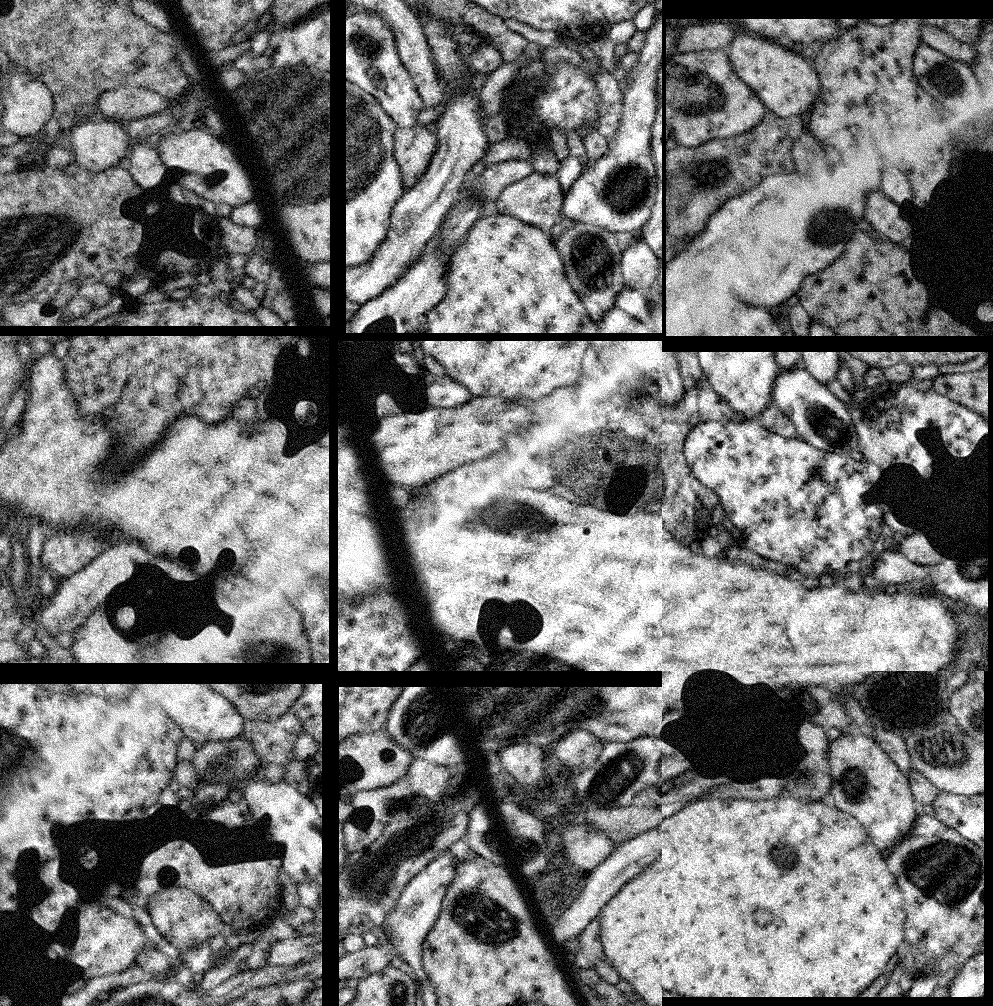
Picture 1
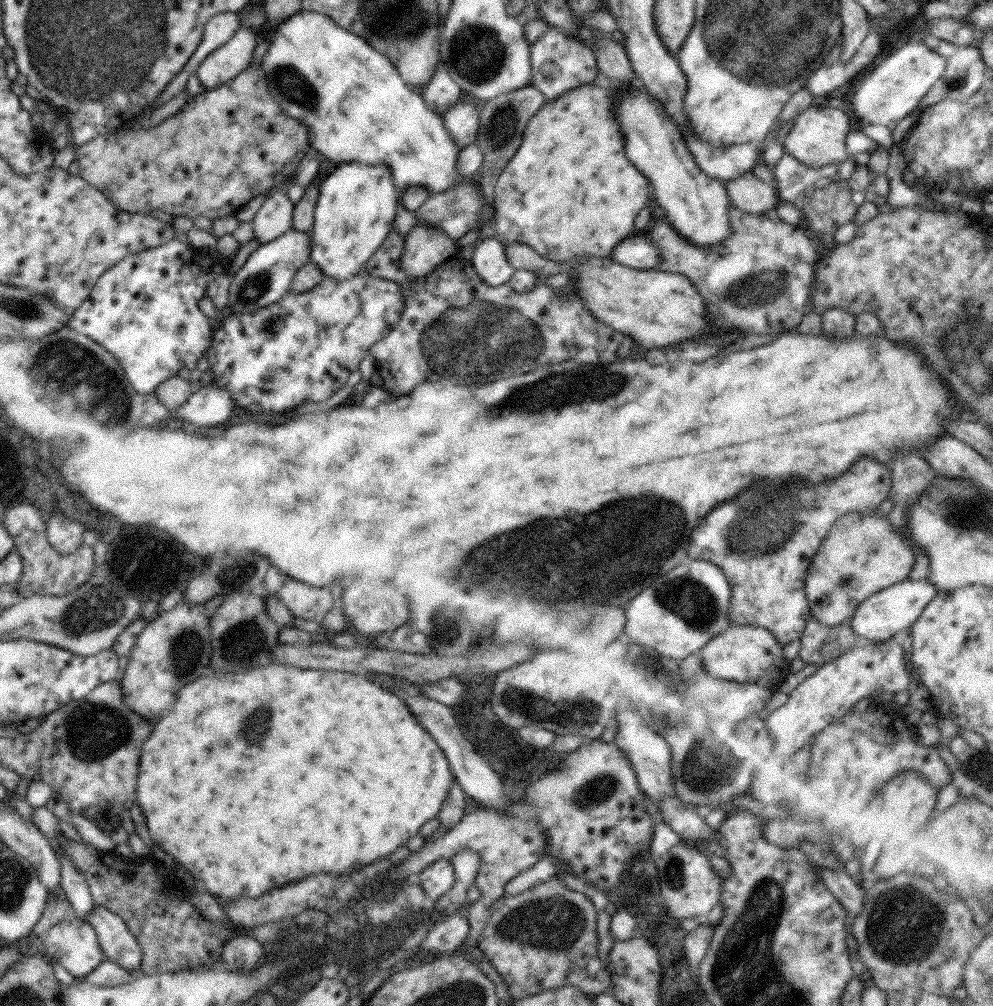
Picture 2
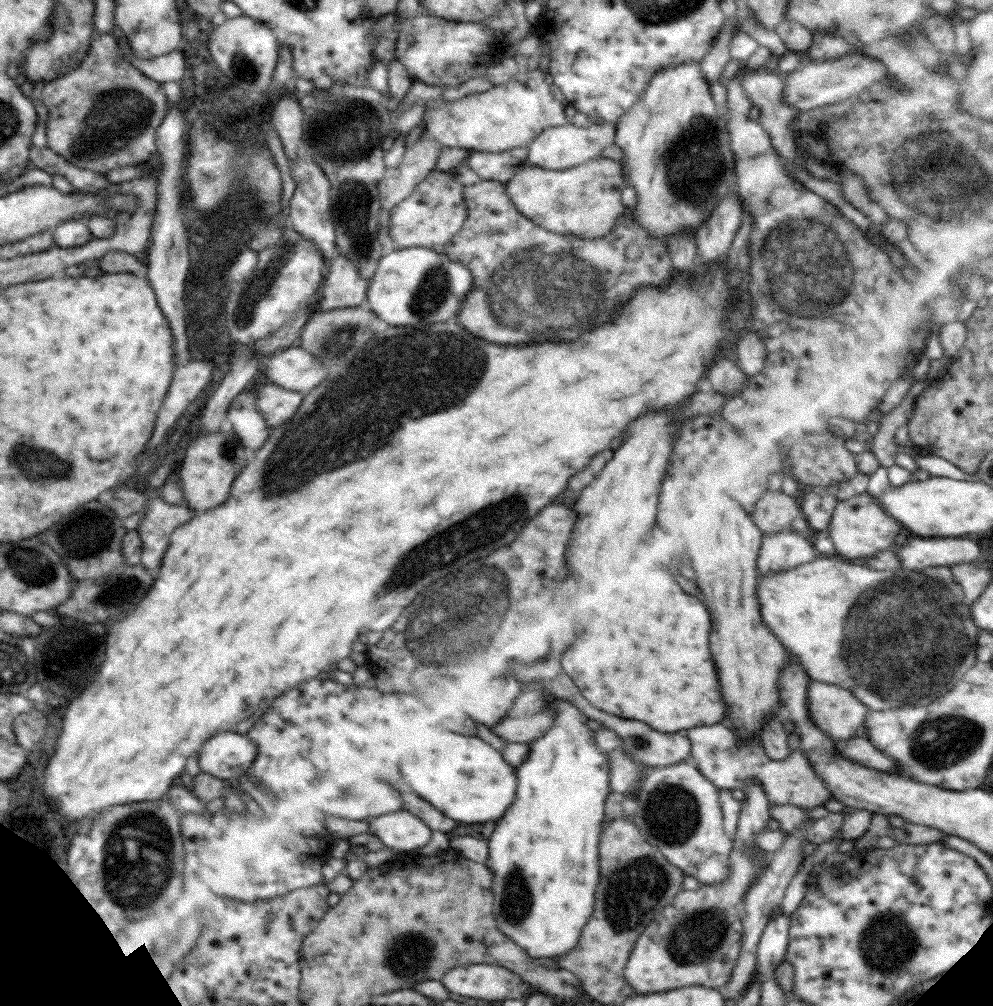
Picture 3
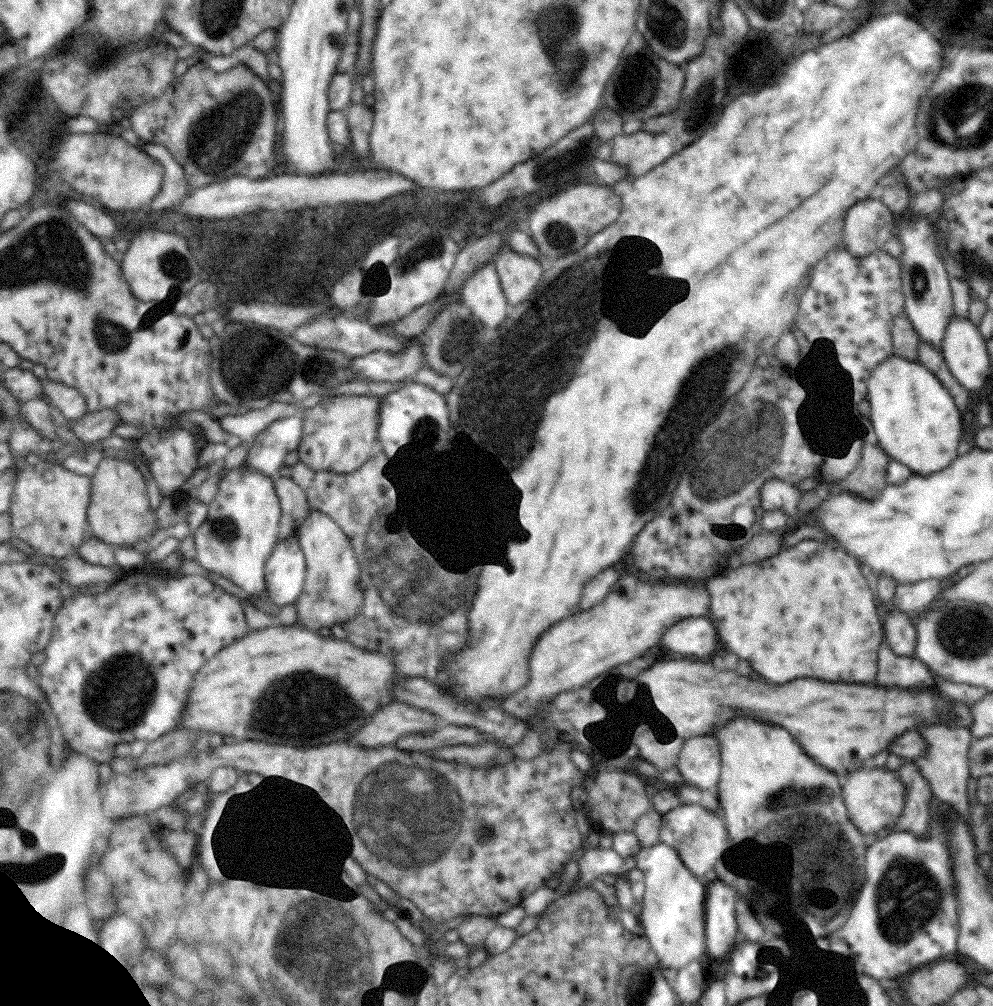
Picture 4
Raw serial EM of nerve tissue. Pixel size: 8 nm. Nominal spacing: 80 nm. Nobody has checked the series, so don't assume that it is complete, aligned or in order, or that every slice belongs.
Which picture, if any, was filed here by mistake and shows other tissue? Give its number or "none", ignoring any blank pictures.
none

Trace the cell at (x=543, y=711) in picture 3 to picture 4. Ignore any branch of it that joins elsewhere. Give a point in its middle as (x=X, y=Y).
(x=868, y=478)

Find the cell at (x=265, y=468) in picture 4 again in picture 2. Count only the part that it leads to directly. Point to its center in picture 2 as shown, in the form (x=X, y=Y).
(x=730, y=701)

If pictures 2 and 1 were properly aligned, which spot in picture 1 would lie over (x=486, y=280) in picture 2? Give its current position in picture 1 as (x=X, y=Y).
(x=606, y=405)

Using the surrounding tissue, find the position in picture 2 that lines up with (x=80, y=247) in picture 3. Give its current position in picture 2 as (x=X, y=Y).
(x=438, y=859)

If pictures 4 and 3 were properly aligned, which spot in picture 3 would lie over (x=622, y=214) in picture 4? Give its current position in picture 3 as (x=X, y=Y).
(x=216, y=511)

